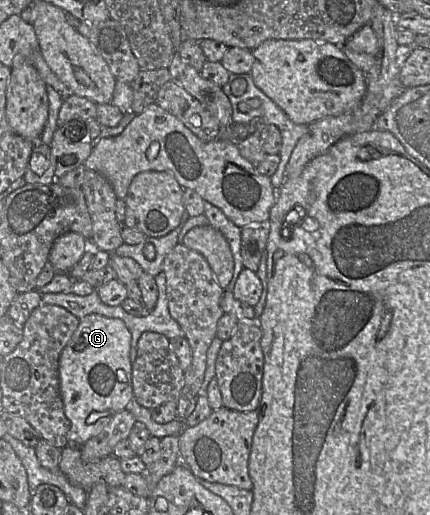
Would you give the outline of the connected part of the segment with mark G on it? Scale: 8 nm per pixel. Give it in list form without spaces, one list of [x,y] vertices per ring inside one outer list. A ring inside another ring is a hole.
[[[89,314],[80,319],[59,358],[61,397],[64,413],[70,421],[68,445],[82,446],[98,435],[112,419],[112,416],[107,416],[87,424],[86,419],[92,412],[122,411],[134,397],[130,348],[131,332],[121,319],[99,314]]]

